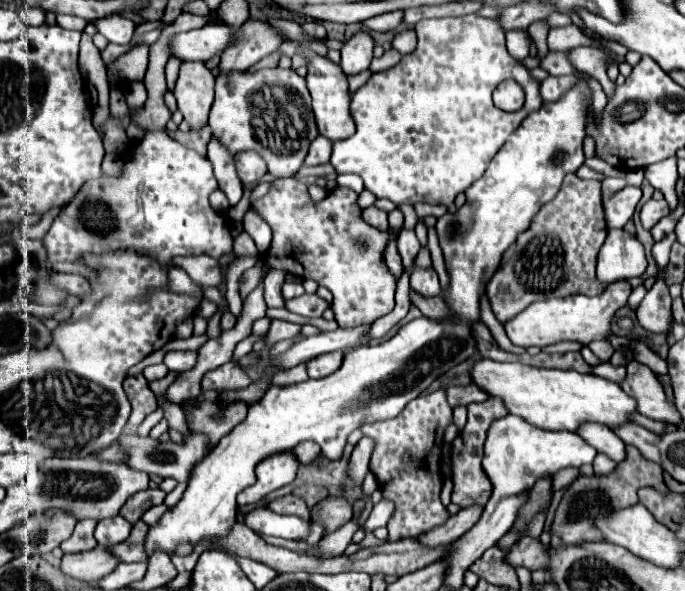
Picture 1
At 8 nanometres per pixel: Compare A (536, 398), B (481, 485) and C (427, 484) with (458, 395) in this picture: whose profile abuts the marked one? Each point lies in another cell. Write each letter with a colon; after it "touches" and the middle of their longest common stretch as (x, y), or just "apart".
A: touches (480, 389)
B: touches (477, 402)
C: touches (446, 399)

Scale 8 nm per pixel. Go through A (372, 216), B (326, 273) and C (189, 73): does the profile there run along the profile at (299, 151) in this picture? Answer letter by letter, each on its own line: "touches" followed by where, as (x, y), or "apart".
A: apart
B: touches (283, 178)
C: touches (212, 101)

